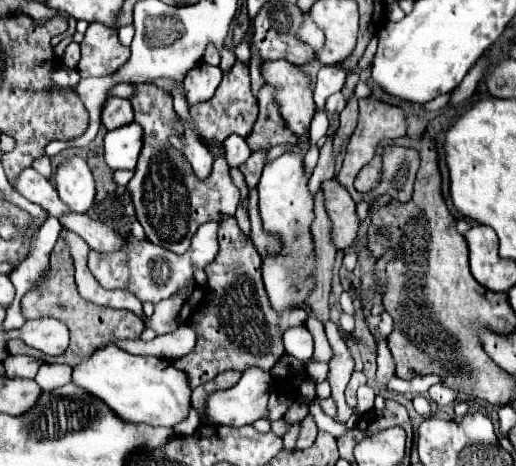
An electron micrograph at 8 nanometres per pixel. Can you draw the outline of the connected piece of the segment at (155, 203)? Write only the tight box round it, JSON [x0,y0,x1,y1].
[128,85,240,253]

